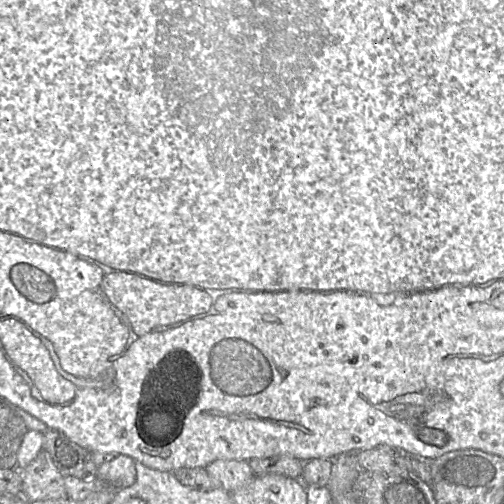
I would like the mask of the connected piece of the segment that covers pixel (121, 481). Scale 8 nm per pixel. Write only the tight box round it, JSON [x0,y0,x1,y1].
[97,455,136,489]

